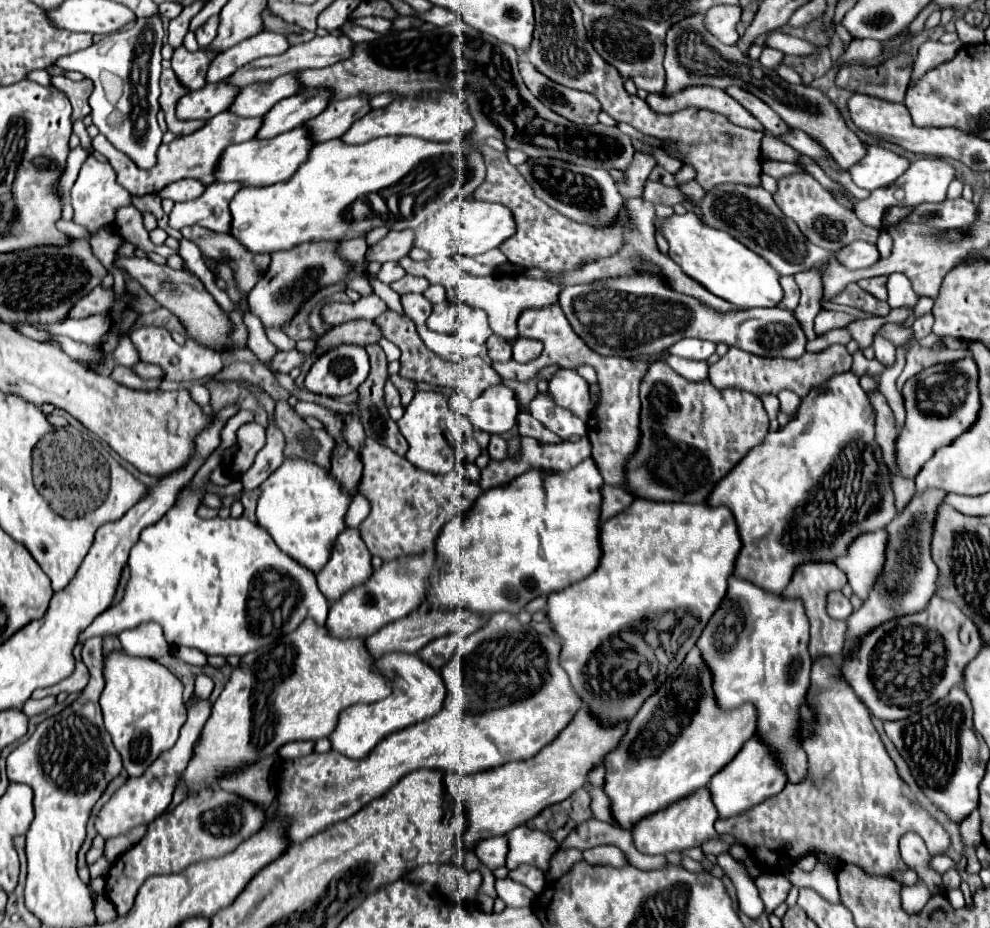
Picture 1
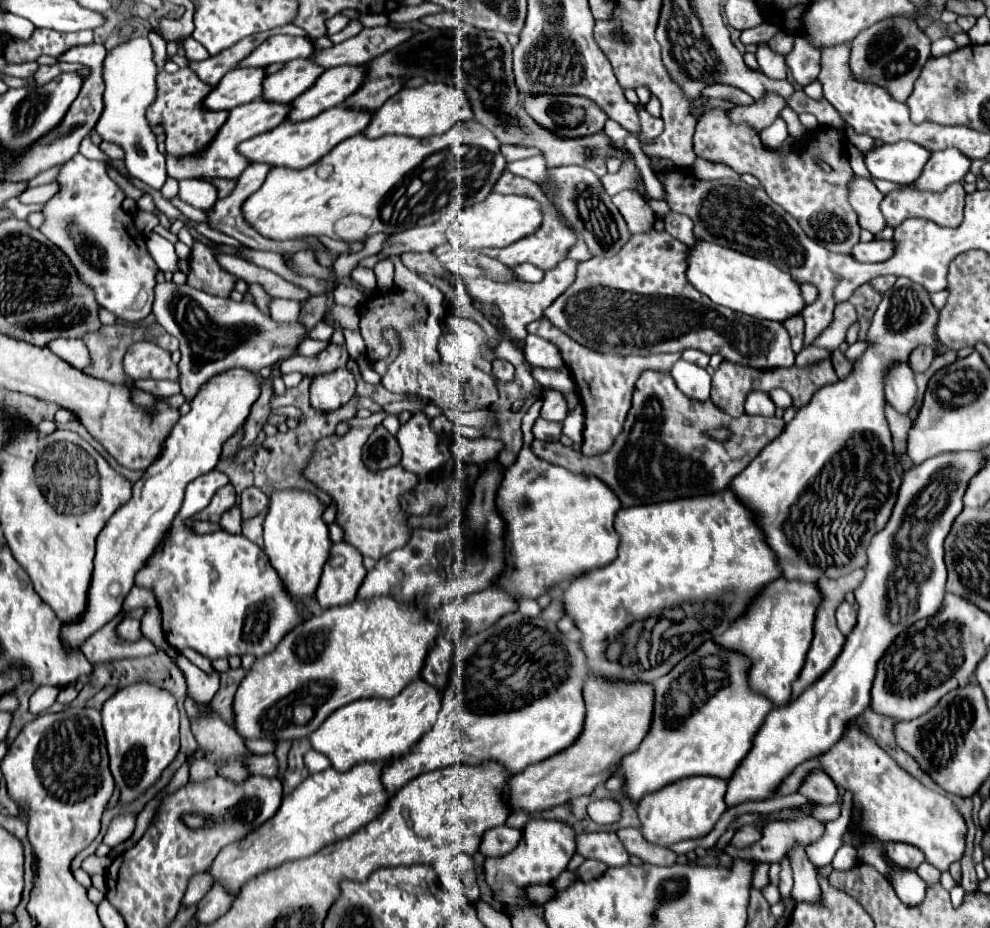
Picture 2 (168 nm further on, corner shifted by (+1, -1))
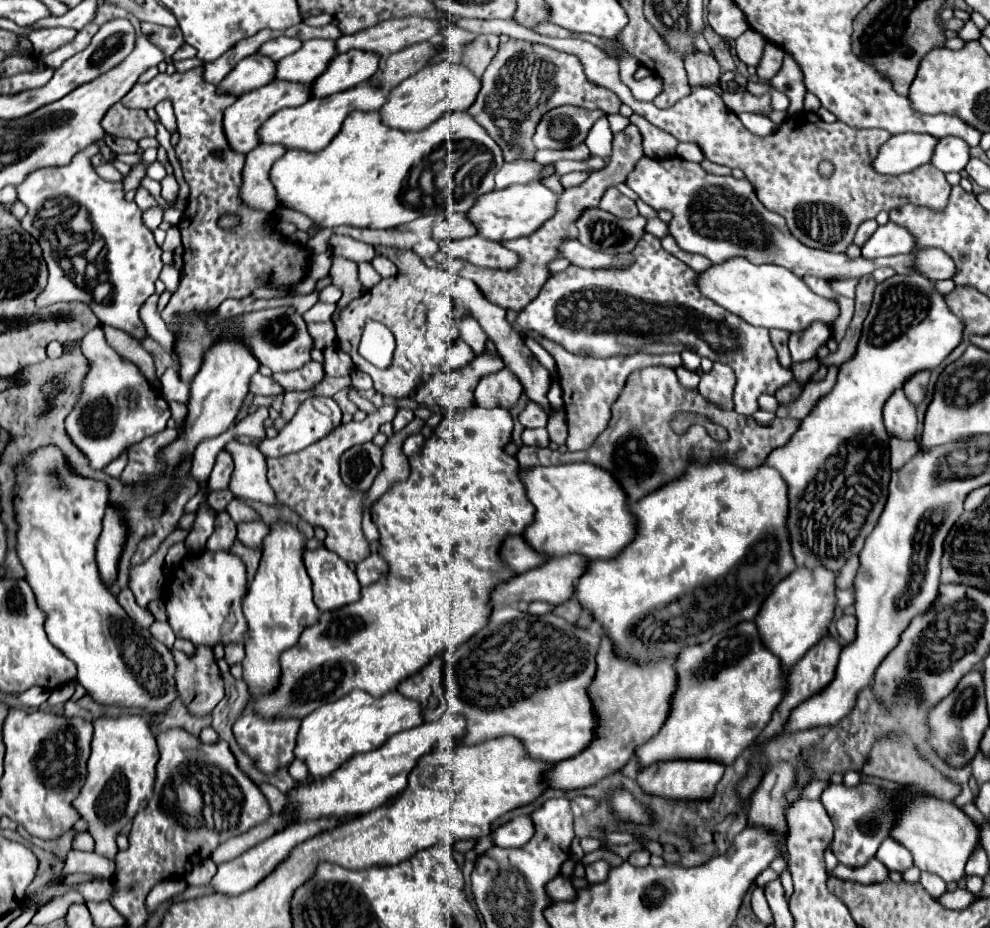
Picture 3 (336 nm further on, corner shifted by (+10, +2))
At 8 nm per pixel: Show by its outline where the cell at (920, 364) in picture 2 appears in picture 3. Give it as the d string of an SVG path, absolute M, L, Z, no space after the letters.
M918 372L916 376L912 376L906 384L904 384L904 394L908 396L908 400L918 406L924 396L926 396L926 388L930 382L930 372Z

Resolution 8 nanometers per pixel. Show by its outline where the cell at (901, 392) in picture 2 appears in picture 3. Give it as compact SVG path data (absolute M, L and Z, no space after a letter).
M902 390L894 392L884 404L884 424L892 438L914 440L916 438L916 410L908 402Z

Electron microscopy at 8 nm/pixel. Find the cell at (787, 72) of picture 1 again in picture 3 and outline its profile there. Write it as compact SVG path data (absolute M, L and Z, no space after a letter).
M746 30L736 38L736 54L746 66L758 66L764 52L764 44L766 40L760 38L758 32Z

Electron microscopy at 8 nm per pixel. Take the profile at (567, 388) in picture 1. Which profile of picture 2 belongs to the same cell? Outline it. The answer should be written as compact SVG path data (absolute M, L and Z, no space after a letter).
M545 387L543 389L543 407L541 407L541 417L549 421L563 421L567 415L567 399L561 391Z

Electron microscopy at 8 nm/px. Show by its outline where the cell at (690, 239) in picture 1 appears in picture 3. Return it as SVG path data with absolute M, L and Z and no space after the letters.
M732 258L724 264L714 264L698 276L698 286L704 296L722 308L730 310L752 326L762 326L768 330L778 328L794 334L804 332L812 322L824 322L832 328L840 312L836 300L814 294L804 280L794 276L790 270L774 264L756 266L744 258Z

